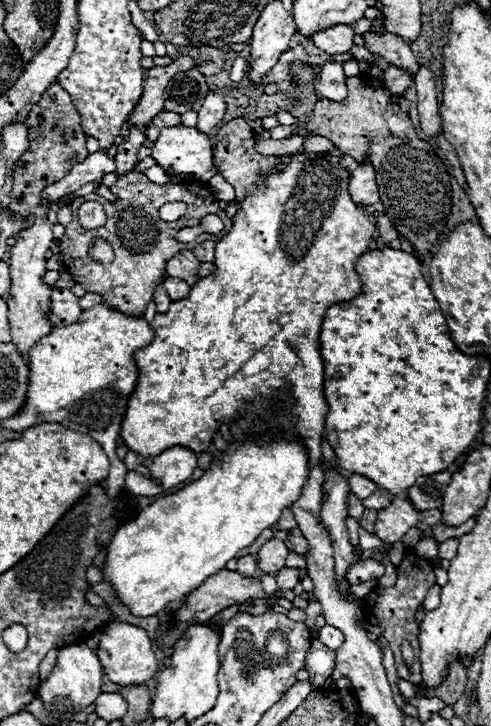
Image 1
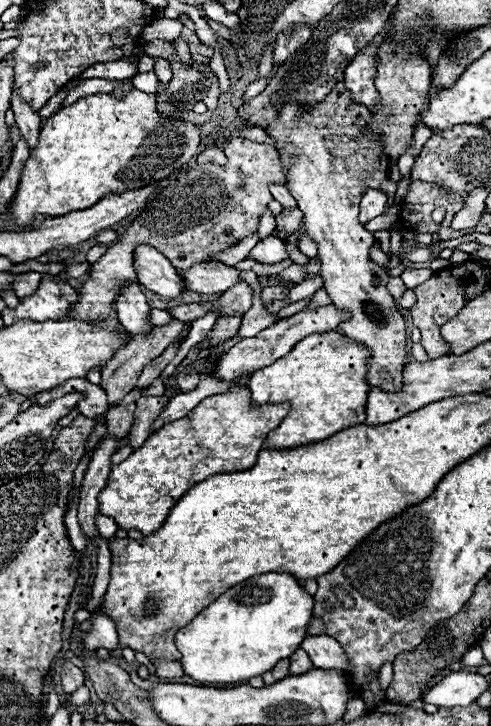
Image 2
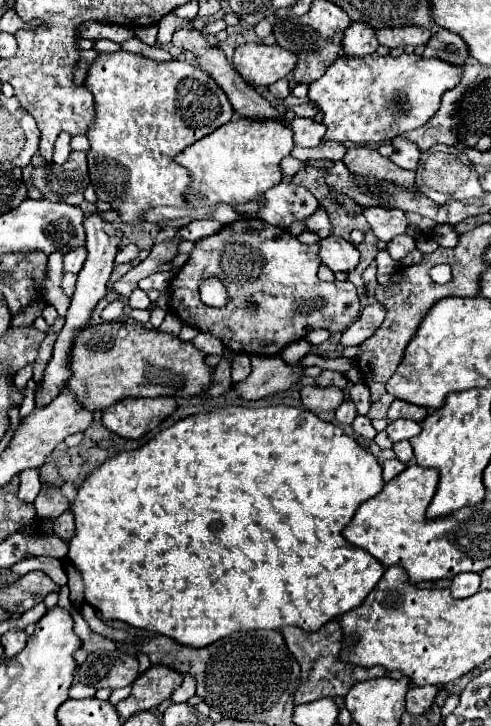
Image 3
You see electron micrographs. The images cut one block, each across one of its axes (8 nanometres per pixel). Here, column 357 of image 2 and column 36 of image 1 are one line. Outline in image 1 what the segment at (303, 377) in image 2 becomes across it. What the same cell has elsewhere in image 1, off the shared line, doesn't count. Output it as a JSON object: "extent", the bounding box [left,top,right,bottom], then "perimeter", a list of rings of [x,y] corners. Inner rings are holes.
{"extent":[4,304,152,500],"perimeter":[[[104,304],[84,310],[80,320],[70,326],[55,327],[28,352],[28,402],[24,402],[24,408],[16,416],[4,420],[4,428],[24,432],[42,422],[56,422],[92,436],[110,458],[106,488],[108,498],[114,500],[124,490],[128,472],[114,450],[120,440],[120,424],[128,396],[136,386],[134,352],[148,346],[152,338],[152,328],[144,318],[124,316]]]}

